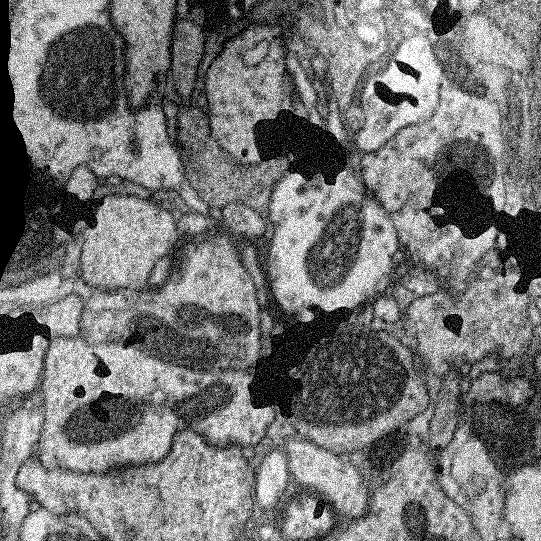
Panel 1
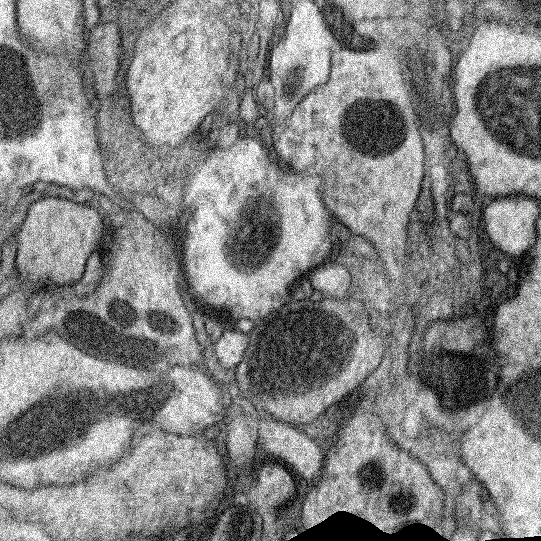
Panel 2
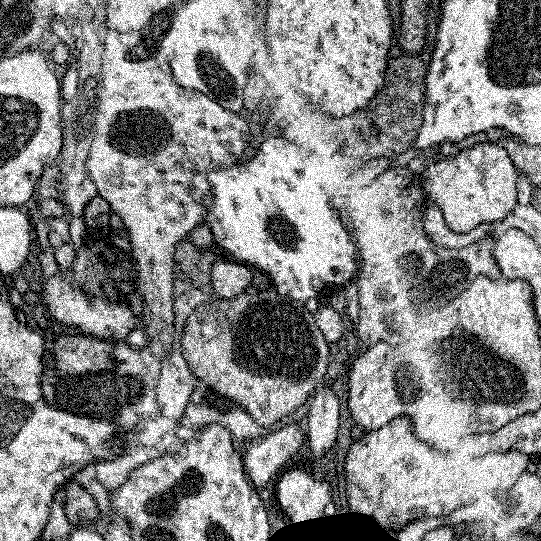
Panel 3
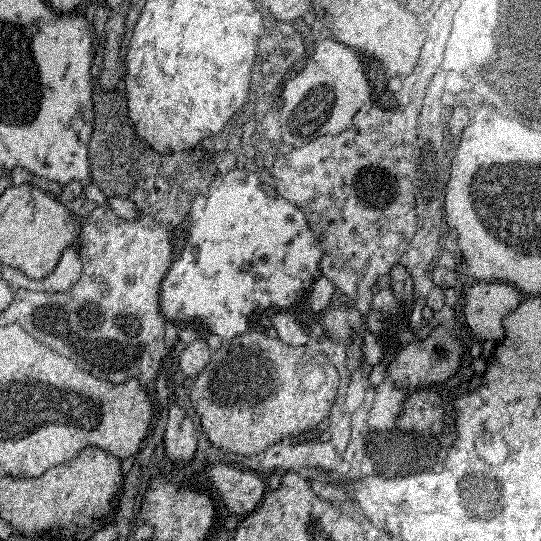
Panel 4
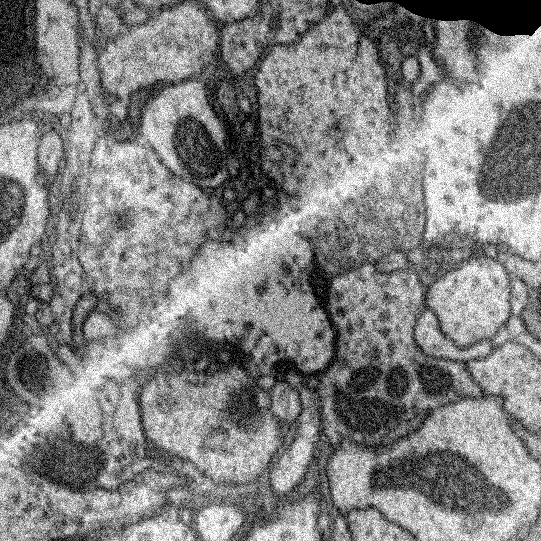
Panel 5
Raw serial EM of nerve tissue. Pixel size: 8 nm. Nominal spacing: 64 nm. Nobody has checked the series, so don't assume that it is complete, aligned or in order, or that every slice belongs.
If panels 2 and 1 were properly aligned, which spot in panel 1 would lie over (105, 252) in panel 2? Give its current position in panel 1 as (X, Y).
(178, 256)

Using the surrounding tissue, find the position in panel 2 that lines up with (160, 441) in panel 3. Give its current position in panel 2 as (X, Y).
(403, 432)

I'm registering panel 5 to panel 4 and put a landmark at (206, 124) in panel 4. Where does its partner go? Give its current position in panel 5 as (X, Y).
(301, 184)

